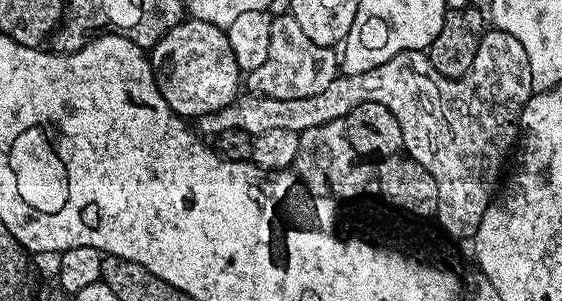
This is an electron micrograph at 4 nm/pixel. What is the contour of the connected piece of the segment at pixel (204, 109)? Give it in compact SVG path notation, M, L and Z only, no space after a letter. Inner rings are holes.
M195 19L179 21L170 31L166 31L166 35L162 35L157 45L152 46L150 60L152 71L156 75L156 86L162 99L166 99L172 111L182 118L204 119L209 113L217 113L220 109L226 108L241 92L242 70L236 61L236 56L232 54L232 49L228 46L228 38L221 26Z

